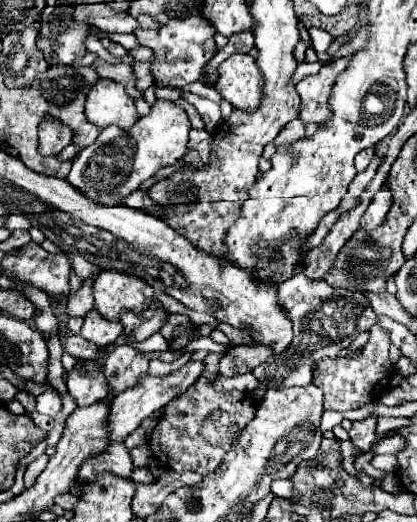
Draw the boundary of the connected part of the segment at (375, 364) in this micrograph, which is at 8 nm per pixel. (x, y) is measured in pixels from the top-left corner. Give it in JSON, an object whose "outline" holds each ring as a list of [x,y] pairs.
{"outline":[[[373,325],[371,327],[371,339],[363,347],[363,351],[357,359],[339,357],[341,361],[337,361],[337,359],[331,359],[331,357],[323,357],[319,361],[317,373],[313,377],[313,385],[317,385],[323,391],[325,409],[349,411],[349,409],[363,407],[369,401],[375,401],[379,397],[379,391],[383,393],[383,389],[389,385],[389,381],[395,373],[395,369],[389,361],[389,347],[391,347],[389,331],[381,325]]]}

